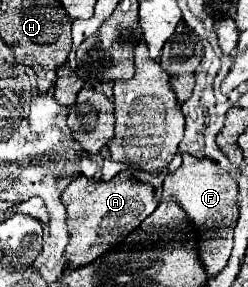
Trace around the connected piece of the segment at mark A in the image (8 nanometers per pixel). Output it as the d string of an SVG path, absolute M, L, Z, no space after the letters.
M119 172L109 182L95 182L85 176L77 176L61 194L61 202L67 208L67 230L73 244L65 250L67 268L87 266L115 244L123 242L155 208L157 198L151 186L133 182L129 172Z

